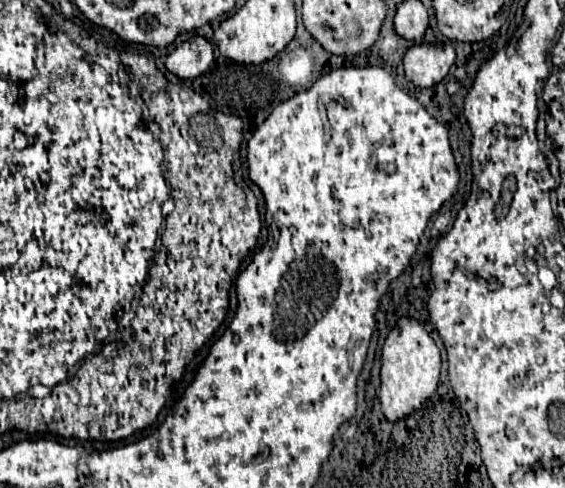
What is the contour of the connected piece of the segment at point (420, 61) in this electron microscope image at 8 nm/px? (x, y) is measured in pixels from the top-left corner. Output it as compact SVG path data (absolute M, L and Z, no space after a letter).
M451 42L411 46L403 58L405 76L419 88L429 88L441 82L455 62Z

